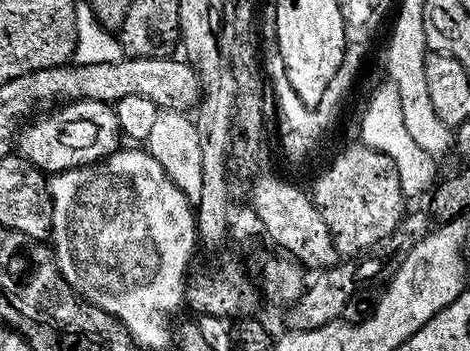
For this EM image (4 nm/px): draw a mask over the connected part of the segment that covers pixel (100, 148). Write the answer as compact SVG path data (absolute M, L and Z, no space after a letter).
M66 102L46 113L41 115L43 118L39 122L21 127L16 138L16 150L47 175L53 176L77 166L90 166L119 149L120 131L113 105L104 102Z

